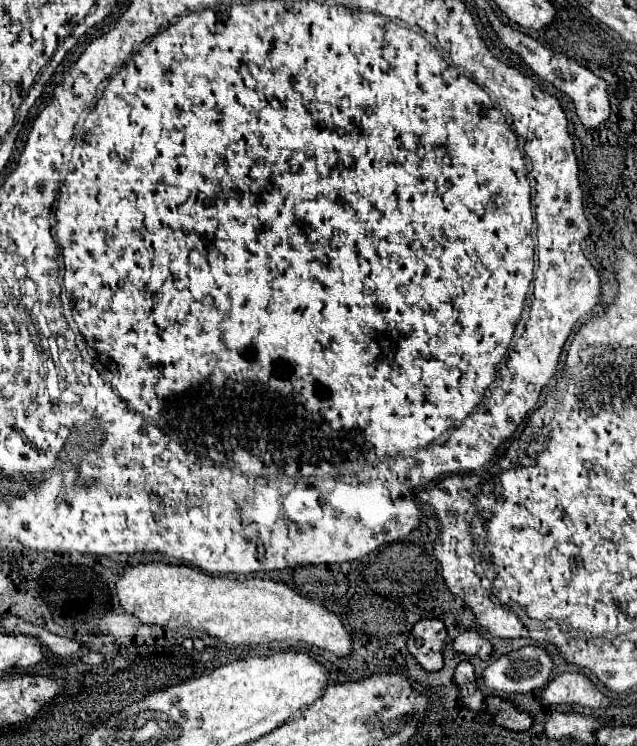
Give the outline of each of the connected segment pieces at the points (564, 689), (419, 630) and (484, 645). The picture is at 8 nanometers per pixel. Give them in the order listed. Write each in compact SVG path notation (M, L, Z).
M561 673L557 675L541 693L541 705L557 705L557 703L577 703L583 707L609 707L611 699L607 699L599 689L591 685L591 681L581 673Z
M423 619L411 629L407 637L407 651L425 671L439 671L443 667L441 649L445 645L445 637L445 625L439 619Z
M465 631L459 637L455 637L455 641L451 643L451 649L457 655L463 653L467 657L479 657L483 661L489 661L491 657L491 643L475 631Z

